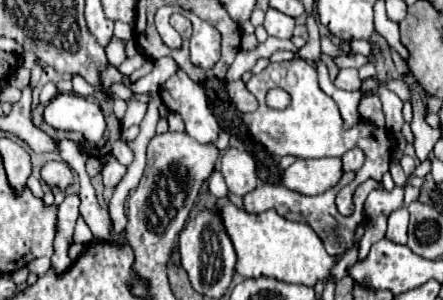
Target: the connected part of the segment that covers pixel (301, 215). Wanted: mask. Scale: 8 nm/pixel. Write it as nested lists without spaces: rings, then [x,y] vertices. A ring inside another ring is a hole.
[[[346,176],[342,178],[342,182],[340,182],[338,186],[330,188],[328,192],[324,192],[324,194],[320,194],[320,196],[304,196],[304,194],[298,194],[298,192],[282,186],[282,184],[262,184],[262,186],[258,186],[256,190],[252,190],[250,194],[244,196],[244,210],[258,214],[258,212],[266,212],[268,208],[272,208],[272,210],[276,210],[276,212],[278,212],[282,218],[286,218],[286,220],[306,222],[306,224],[322,238],[322,244],[326,246],[326,252],[336,258],[336,256],[342,256],[348,248],[354,246],[354,230],[356,230],[356,228],[360,226],[360,222],[364,220],[364,200],[366,200],[366,196],[372,192],[372,188],[380,188],[378,182],[376,182],[376,184],[374,184],[372,180],[364,182],[362,188],[358,188],[358,190],[356,190],[356,196],[354,196],[354,204],[356,204],[354,214],[352,214],[350,218],[346,218],[346,216],[342,216],[342,214],[336,210],[336,204],[334,204],[334,198],[336,198],[336,194],[338,194],[338,190],[340,190],[342,186],[346,186]]]

